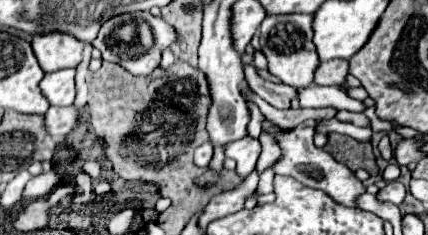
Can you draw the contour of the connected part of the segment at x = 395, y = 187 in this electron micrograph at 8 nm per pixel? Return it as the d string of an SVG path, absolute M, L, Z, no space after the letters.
M391 181L383 189L379 189L377 201L381 201L381 203L387 203L389 201L389 203L401 205L403 199L405 199L405 195L407 195L407 189L399 181Z

